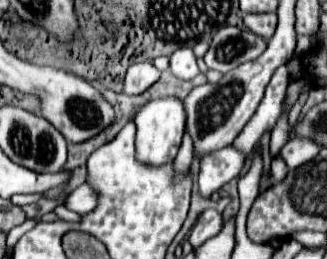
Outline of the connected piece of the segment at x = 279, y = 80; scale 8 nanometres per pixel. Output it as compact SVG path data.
M279 67L279 71L275 71L271 83L265 89L265 97L261 99L255 115L251 117L251 121L243 127L243 131L235 137L233 145L239 147L239 151L243 151L245 155L251 153L253 145L261 139L261 135L267 129L273 129L275 121L279 119L279 115L283 113L283 101L285 101L285 91L289 85L289 71L287 67Z

